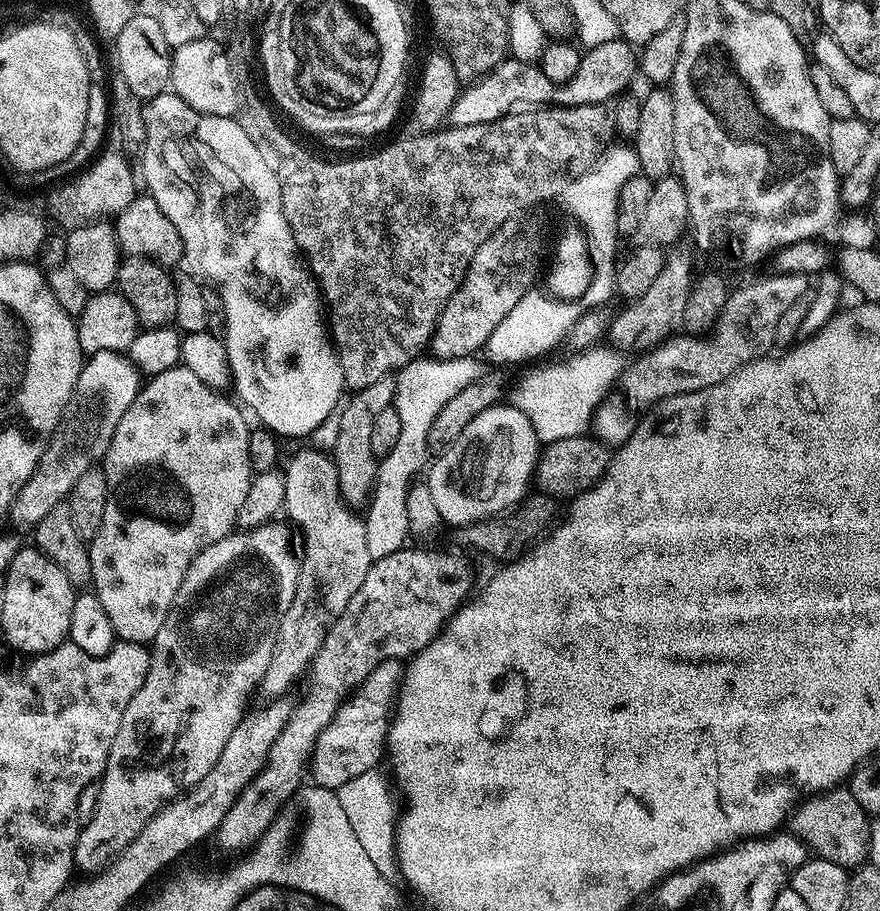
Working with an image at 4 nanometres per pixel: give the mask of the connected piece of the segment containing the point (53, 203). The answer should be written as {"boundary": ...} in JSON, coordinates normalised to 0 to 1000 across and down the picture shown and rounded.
{"boundary":[[[124,153],[113,170],[90,192],[69,201],[66,209],[56,210],[53,212],[53,214],[56,213],[56,234],[53,233],[53,236],[56,238],[59,236],[64,241],[77,241],[83,233],[86,238],[80,244],[81,249],[92,250],[99,246],[108,246],[122,243],[124,239],[131,239],[136,236],[139,231],[143,231],[143,226],[148,226],[153,206],[150,199],[151,190],[145,189],[145,180],[135,171],[136,166],[139,166],[139,159],[135,154]]]}

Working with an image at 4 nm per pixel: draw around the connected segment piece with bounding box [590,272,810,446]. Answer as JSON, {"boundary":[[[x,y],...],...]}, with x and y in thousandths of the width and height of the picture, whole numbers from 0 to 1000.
{"boundary":[[[886,299],[881,302],[869,307],[859,307],[838,321],[835,317],[828,324],[817,351],[813,352],[814,370],[810,373],[765,368],[732,389],[728,395],[715,398],[707,413],[709,435],[705,428],[692,430],[673,458],[670,470],[677,482],[692,490],[707,488],[723,470],[724,454],[749,443],[751,439],[760,439],[763,435],[811,424],[830,415],[843,402],[872,392],[878,385],[881,363],[889,345],[907,327],[920,321],[919,304],[907,299]]]}

